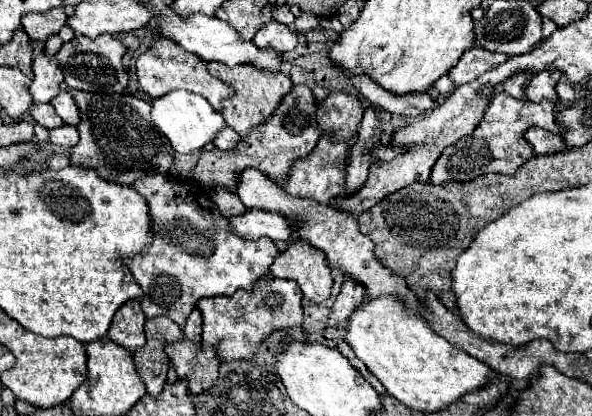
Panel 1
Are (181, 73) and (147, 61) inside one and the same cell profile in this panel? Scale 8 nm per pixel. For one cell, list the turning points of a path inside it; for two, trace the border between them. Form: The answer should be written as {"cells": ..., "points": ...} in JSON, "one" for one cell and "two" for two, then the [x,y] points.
{"cells":"one","points":[[171,71]]}

